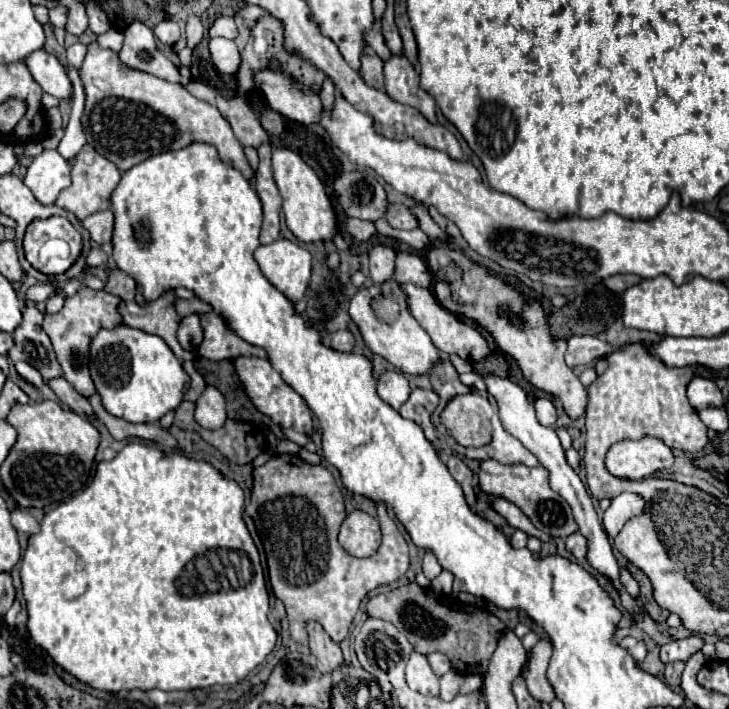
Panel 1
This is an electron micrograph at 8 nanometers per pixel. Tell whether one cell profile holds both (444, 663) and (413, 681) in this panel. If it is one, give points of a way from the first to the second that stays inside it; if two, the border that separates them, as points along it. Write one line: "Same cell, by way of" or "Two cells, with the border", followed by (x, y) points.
Two cells, with the border (427, 655), (428, 662), (430, 663), (430, 666), (432, 667), (434, 674), (440, 677)

